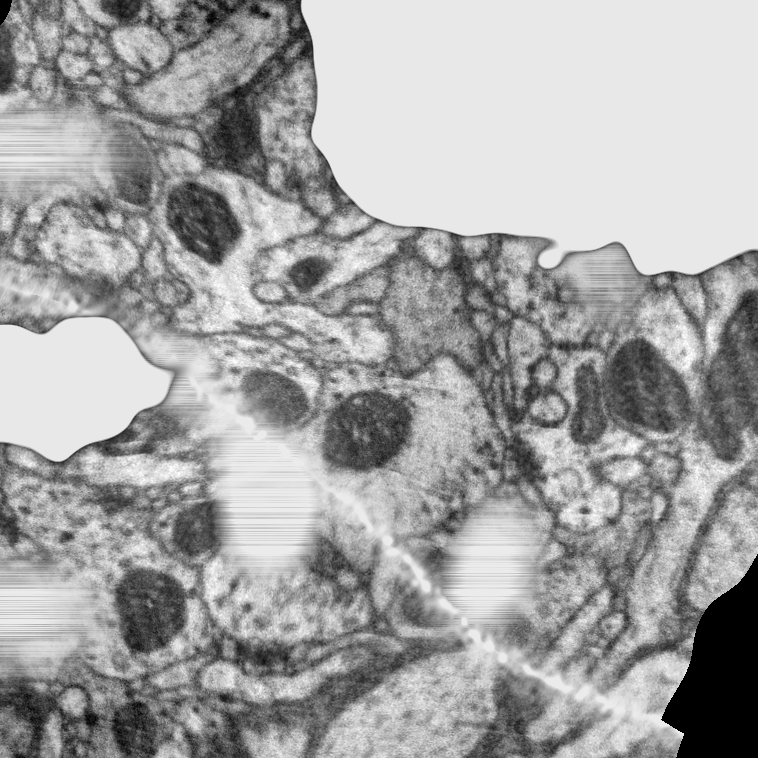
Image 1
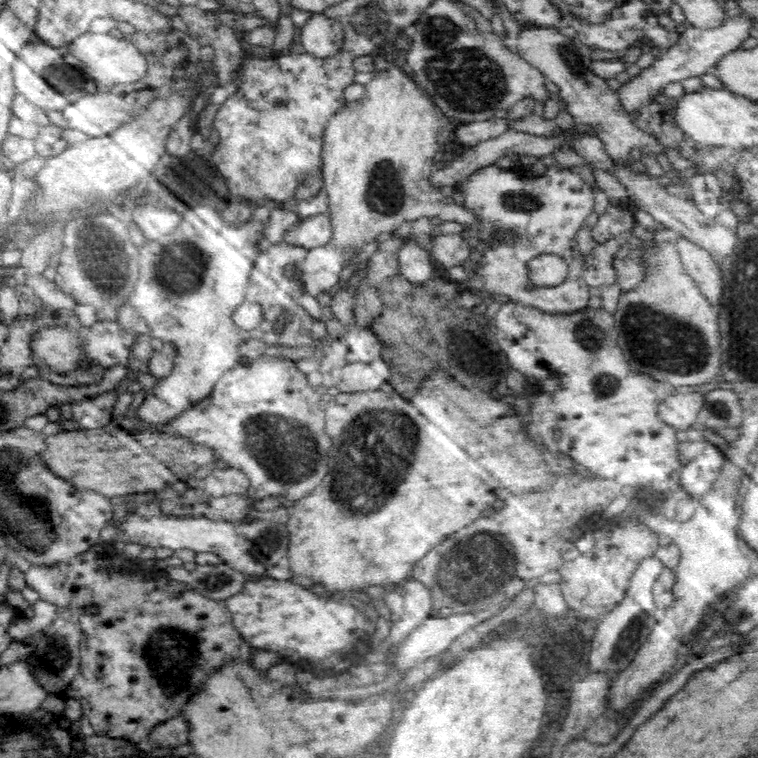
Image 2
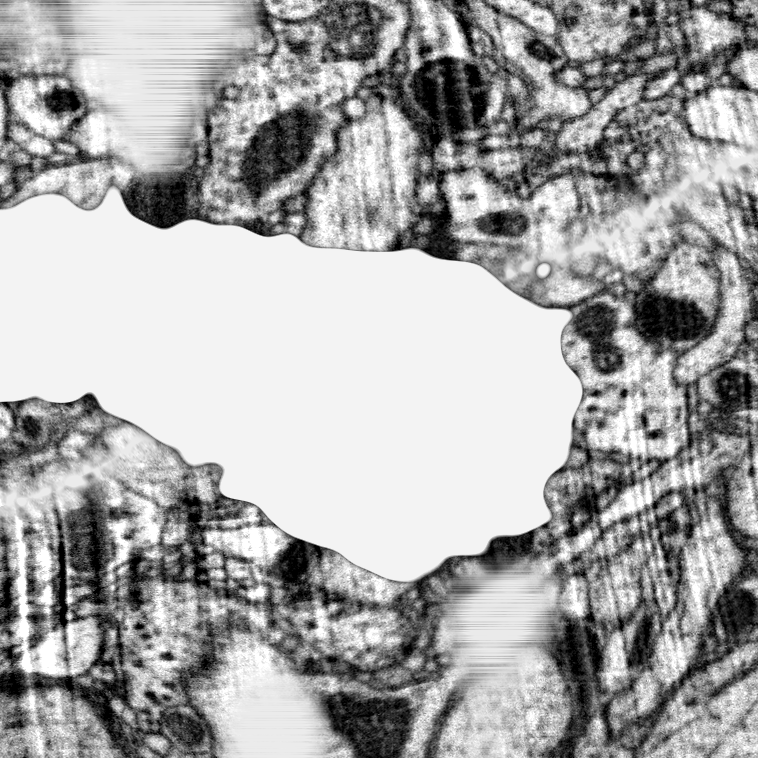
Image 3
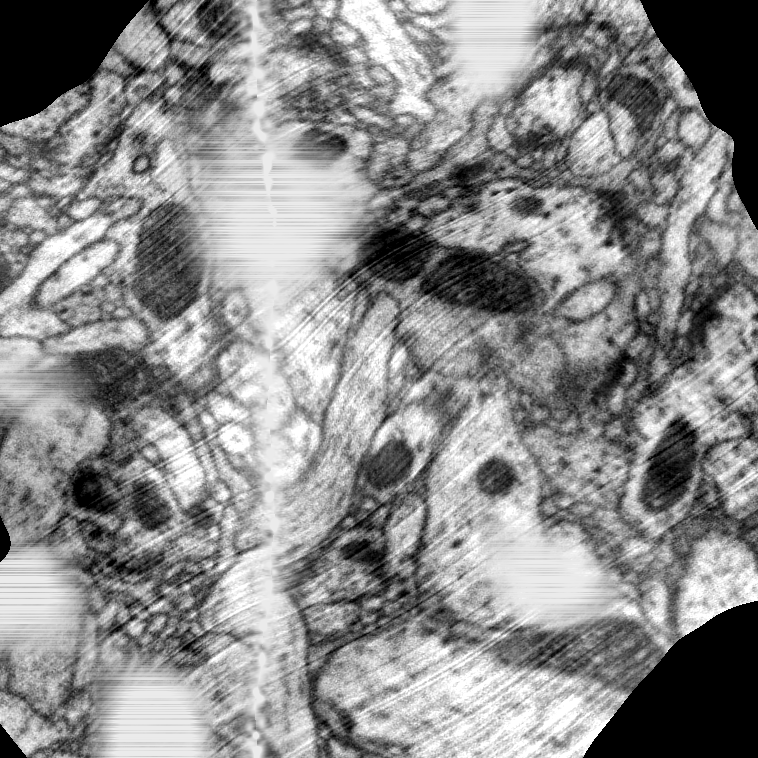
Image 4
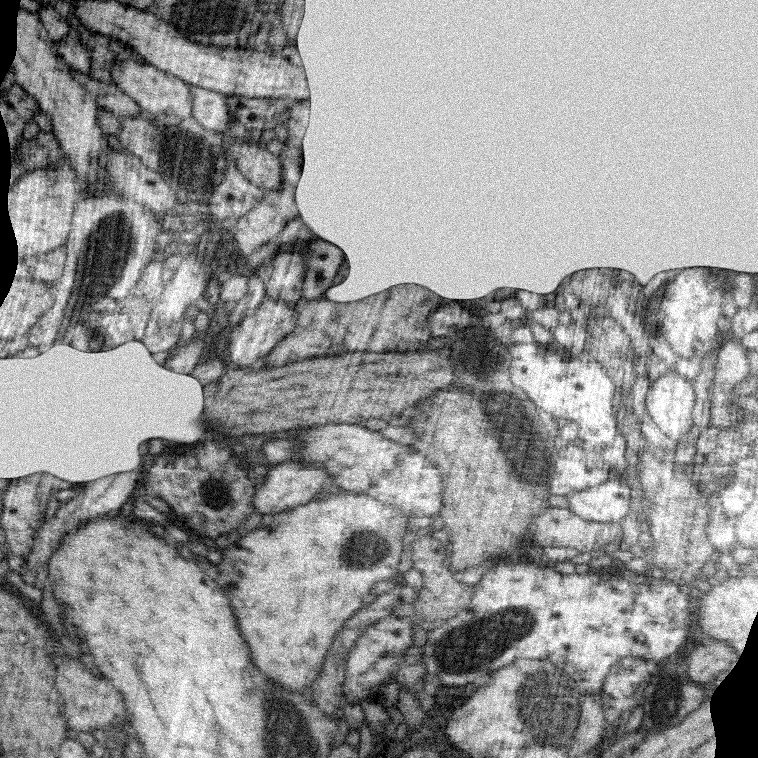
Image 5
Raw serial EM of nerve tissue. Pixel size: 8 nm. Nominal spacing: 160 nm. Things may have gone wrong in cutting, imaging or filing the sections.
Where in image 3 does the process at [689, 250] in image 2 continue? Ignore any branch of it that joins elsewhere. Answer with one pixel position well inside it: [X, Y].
[725, 339]

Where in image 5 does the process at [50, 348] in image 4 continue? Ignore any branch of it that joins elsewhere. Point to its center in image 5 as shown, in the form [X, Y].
[263, 169]

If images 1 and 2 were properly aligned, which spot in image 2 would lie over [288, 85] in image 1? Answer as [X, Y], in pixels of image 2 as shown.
[245, 108]

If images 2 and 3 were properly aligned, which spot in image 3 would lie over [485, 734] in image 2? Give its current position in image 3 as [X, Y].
[521, 721]

